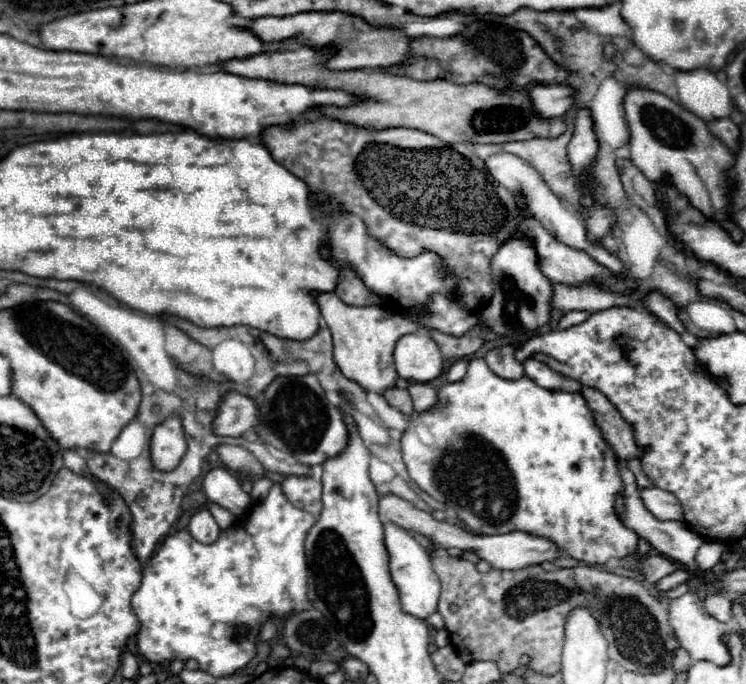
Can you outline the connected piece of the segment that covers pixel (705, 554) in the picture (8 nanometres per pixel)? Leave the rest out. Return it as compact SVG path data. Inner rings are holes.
M705 542L699 552L697 552L697 564L699 568L703 570L709 570L713 568L719 560L721 560L721 554L727 550L725 544L715 544L715 542Z

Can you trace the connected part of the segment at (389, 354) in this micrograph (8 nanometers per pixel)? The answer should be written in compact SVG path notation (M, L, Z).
M335 292L315 294L317 304L321 308L321 316L333 334L335 348L335 364L343 372L345 378L357 382L365 392L383 394L393 388L397 382L397 372L393 364L393 350L401 336L423 330L421 324L407 320L399 312L393 312L385 306L349 306L341 302Z

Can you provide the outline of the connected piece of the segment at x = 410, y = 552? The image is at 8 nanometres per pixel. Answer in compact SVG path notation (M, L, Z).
M393 522L385 524L385 548L389 552L389 570L393 584L399 590L403 610L425 620L429 614L437 610L437 598L439 598L439 578L435 576L431 558L427 556L425 548L413 538L411 532Z

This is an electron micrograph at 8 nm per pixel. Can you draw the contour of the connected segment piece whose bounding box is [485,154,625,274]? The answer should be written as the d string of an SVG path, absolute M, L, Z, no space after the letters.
M499 154L499 156L489 156L485 164L487 164L491 176L495 180L499 180L499 184L503 184L507 190L511 190L513 194L517 194L517 196L521 196L525 200L525 206L527 206L529 214L535 216L543 224L543 228L547 228L547 232L551 232L559 242L563 242L563 244L567 244L571 248L587 252L597 264L605 266L613 274L621 274L625 270L625 264L619 260L617 254L607 250L601 242L593 242L593 240L587 238L587 228L585 228L583 218L577 218L573 212L569 212L559 202L559 198L547 188L543 178L539 176L539 172L535 172L535 168L531 168L523 158L513 156L513 154Z

